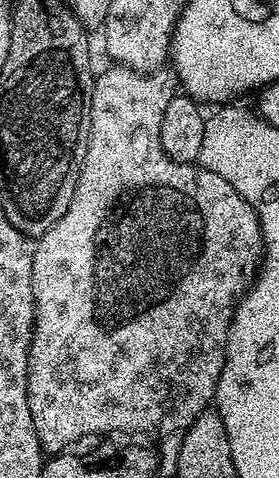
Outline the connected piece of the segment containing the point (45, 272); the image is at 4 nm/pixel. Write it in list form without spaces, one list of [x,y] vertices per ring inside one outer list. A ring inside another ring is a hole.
[[[111,65],[108,71],[98,72],[95,75],[95,88],[91,91],[91,132],[87,135],[87,151],[84,153],[81,162],[77,167],[77,178],[75,180],[75,192],[69,201],[69,209],[61,218],[51,226],[44,235],[38,236],[35,243],[35,256],[33,257],[33,297],[35,298],[35,331],[31,334],[31,348],[29,349],[29,361],[27,362],[27,396],[29,397],[29,413],[33,417],[33,429],[37,429],[39,444],[43,446],[44,452],[63,453],[74,445],[78,439],[83,439],[86,435],[111,435],[114,431],[148,431],[151,435],[171,435],[182,433],[187,430],[201,413],[212,406],[217,389],[217,381],[223,372],[223,366],[227,360],[227,338],[231,322],[235,319],[235,305],[243,297],[243,292],[247,290],[255,281],[257,272],[263,262],[263,234],[261,225],[255,211],[243,200],[241,193],[225,181],[225,177],[217,177],[209,169],[198,166],[195,163],[178,163],[173,161],[165,153],[163,142],[161,141],[161,117],[165,117],[165,108],[169,101],[177,93],[177,76],[171,69],[152,69],[146,73],[133,71],[130,67],[120,67]]]

